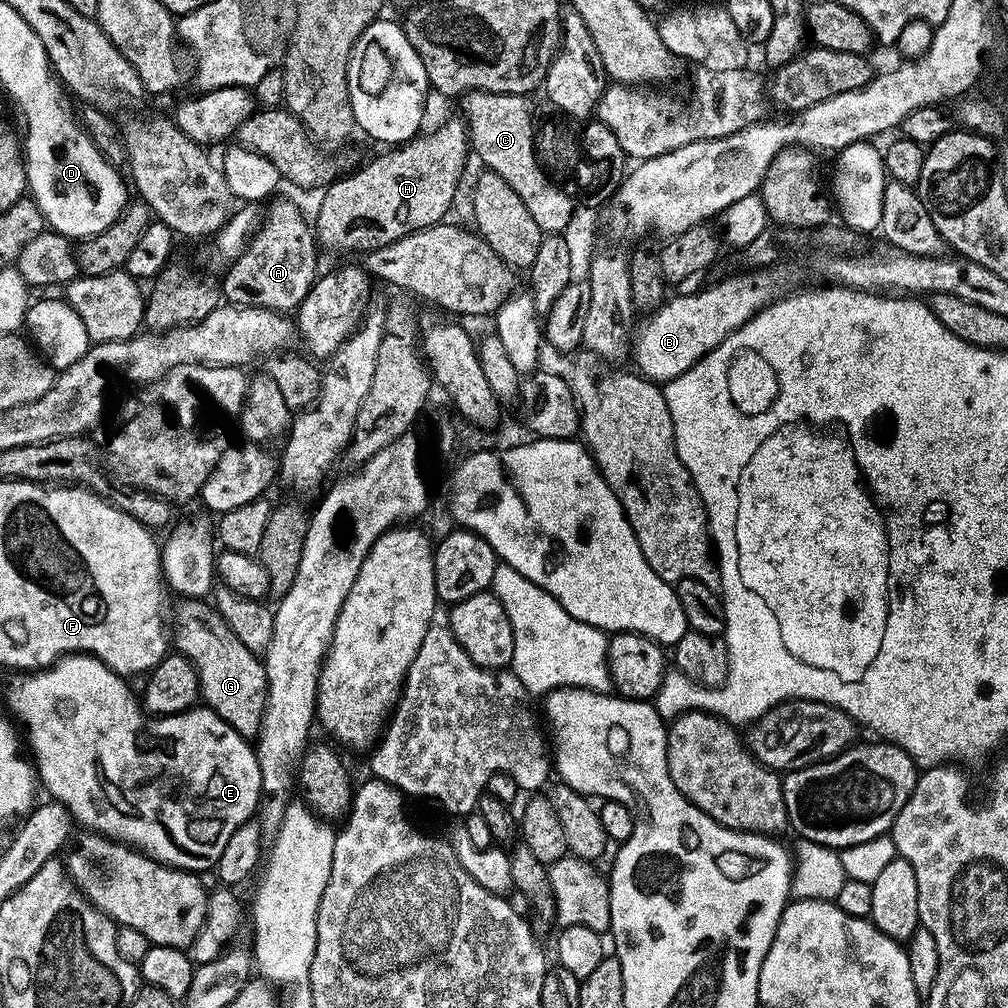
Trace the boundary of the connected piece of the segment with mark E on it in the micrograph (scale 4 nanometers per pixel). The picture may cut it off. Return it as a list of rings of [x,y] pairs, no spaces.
[[[73,654],[57,663],[54,670],[44,670],[33,675],[25,684],[16,684],[8,692],[8,704],[17,718],[24,723],[28,731],[28,740],[32,743],[32,752],[36,755],[36,768],[40,771],[40,780],[48,787],[53,801],[68,808],[72,819],[80,828],[88,828],[89,833],[106,836],[110,840],[128,845],[144,853],[152,860],[169,868],[179,868],[182,872],[193,874],[211,873],[222,858],[222,850],[230,846],[230,838],[238,834],[242,826],[253,823],[260,811],[262,796],[262,770],[255,747],[239,732],[234,731],[217,712],[207,706],[191,707],[186,712],[163,718],[149,718],[142,711],[141,701],[128,689],[129,681],[117,672],[112,672],[95,656]]]

